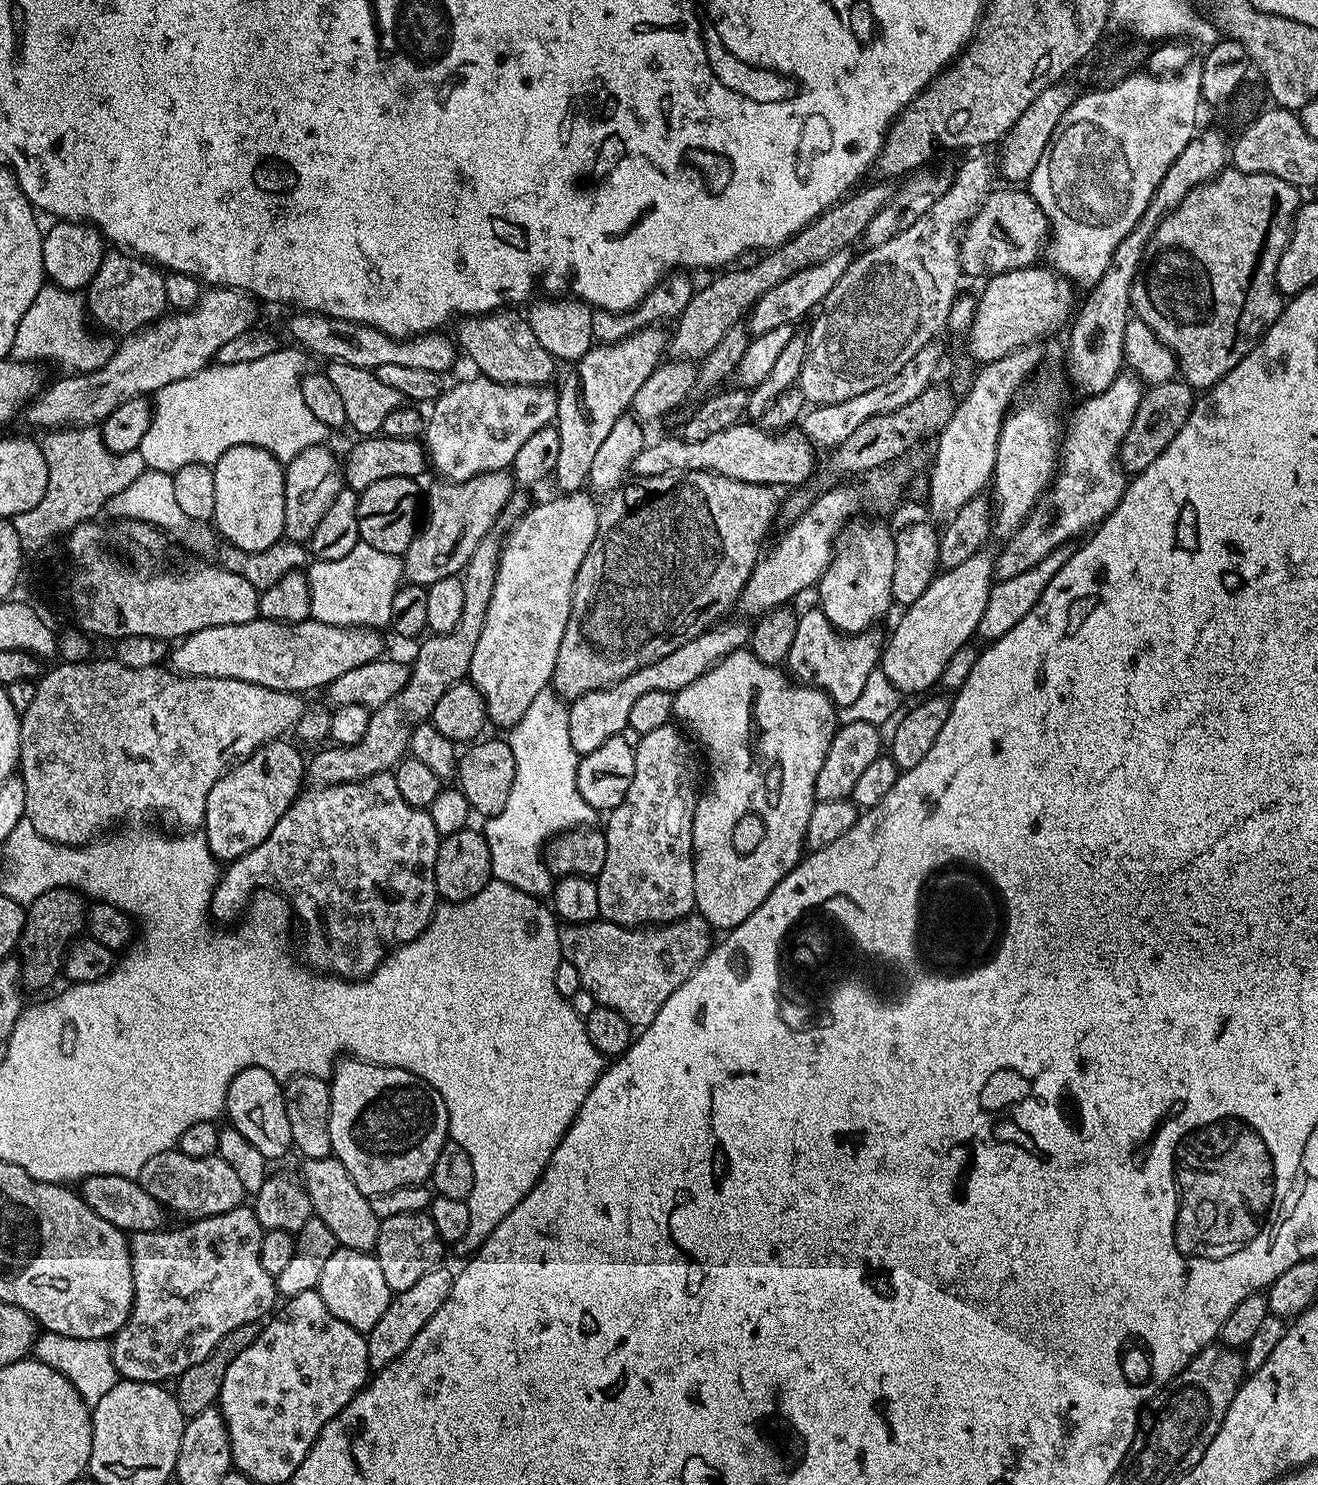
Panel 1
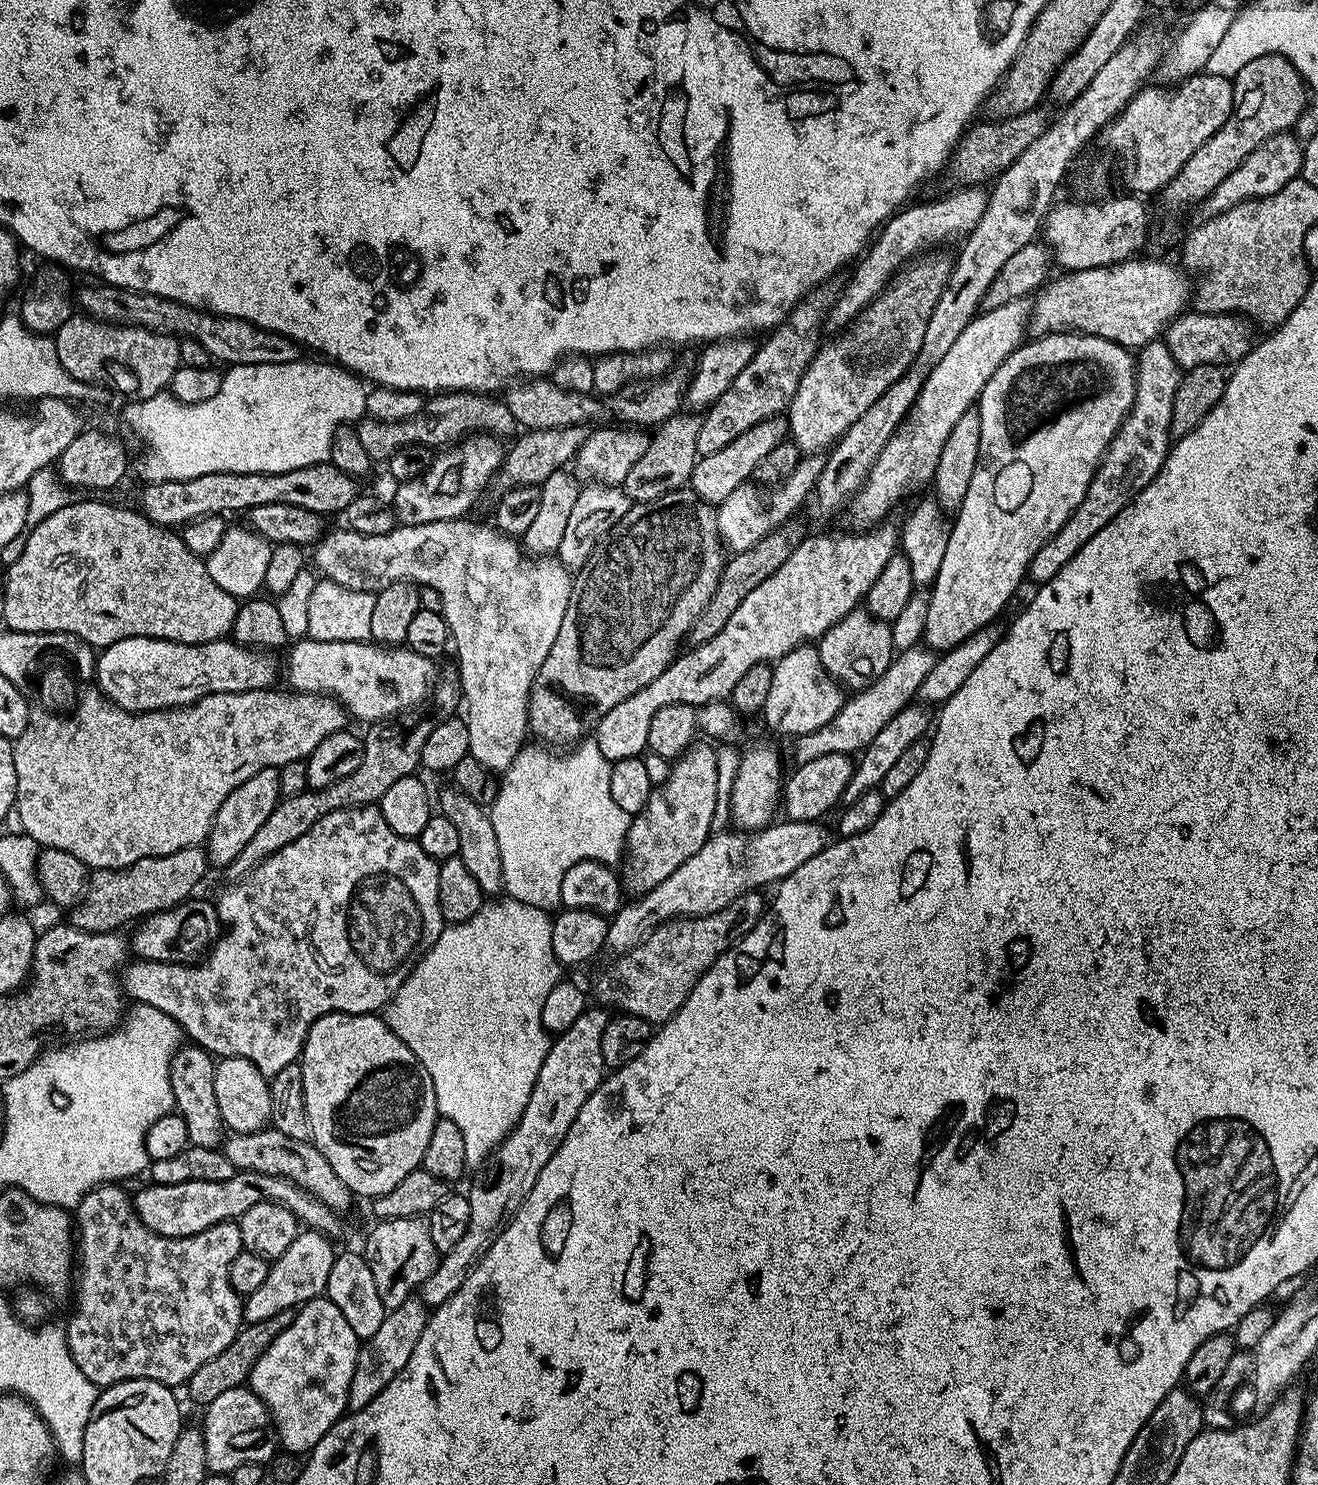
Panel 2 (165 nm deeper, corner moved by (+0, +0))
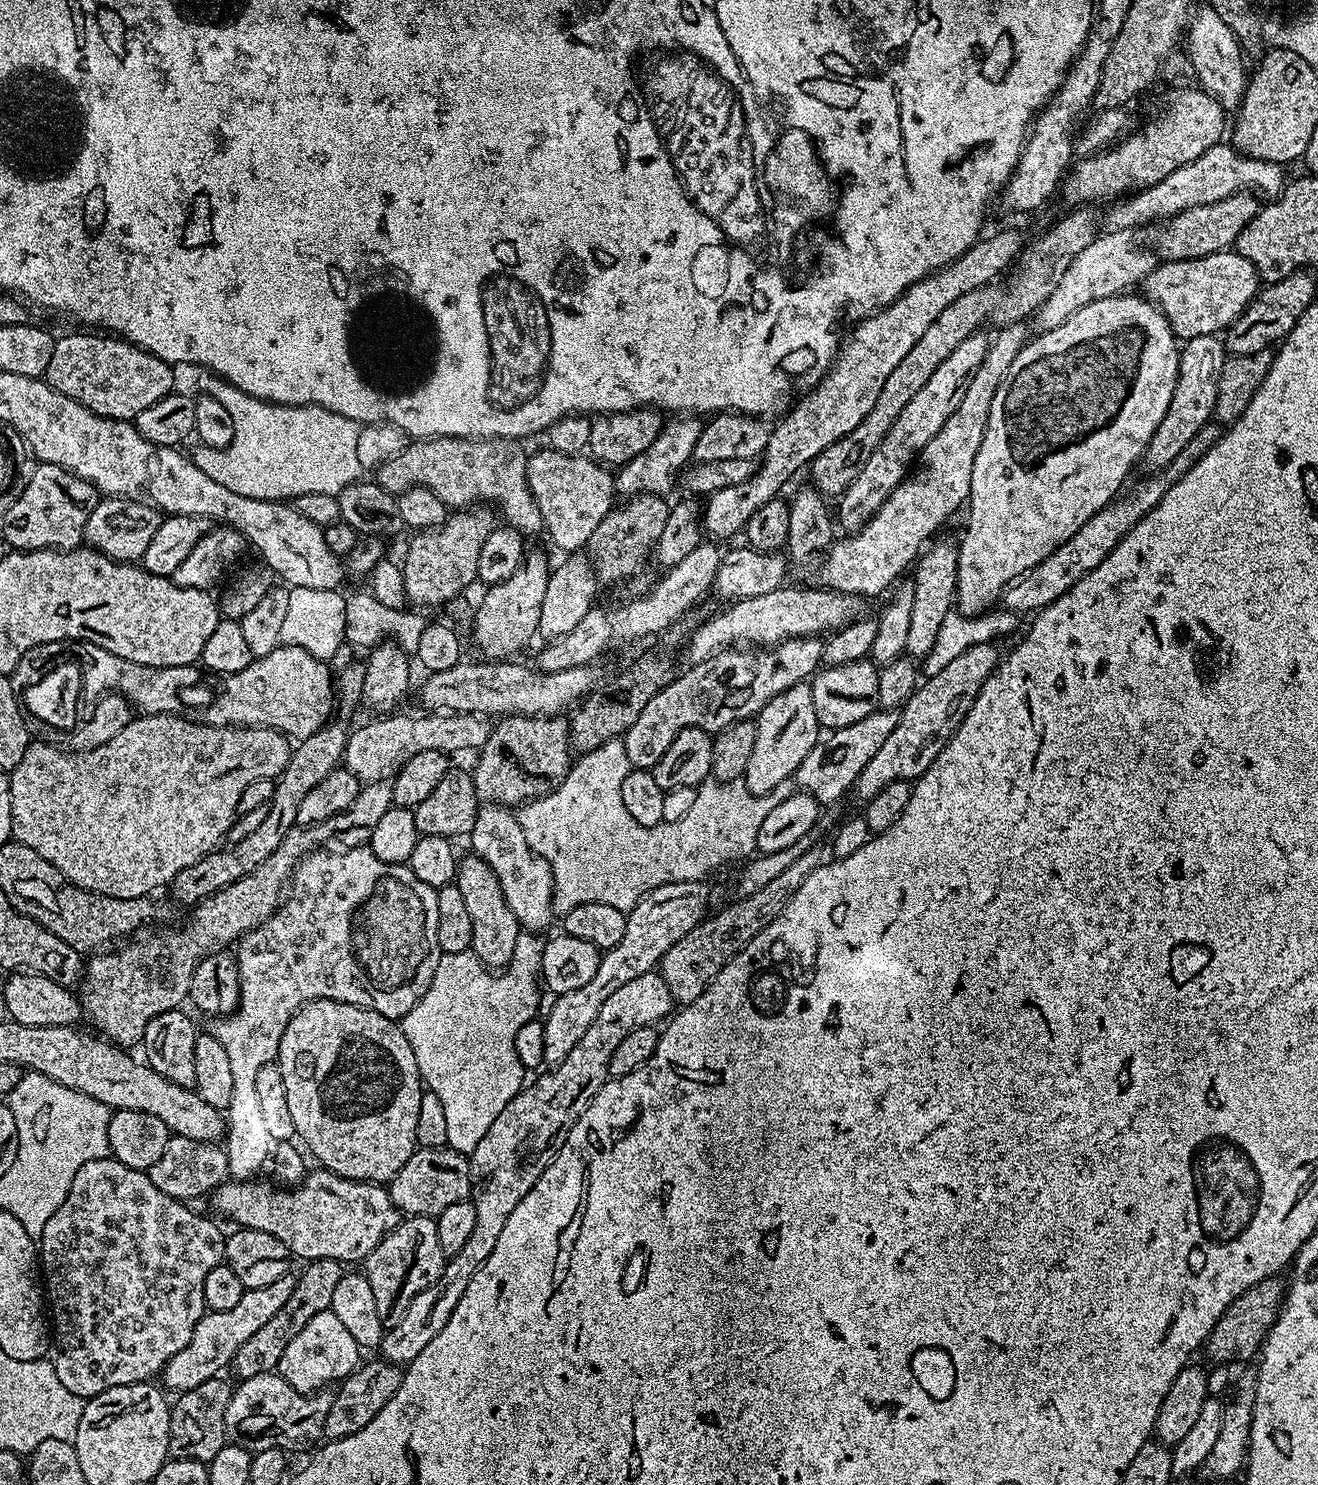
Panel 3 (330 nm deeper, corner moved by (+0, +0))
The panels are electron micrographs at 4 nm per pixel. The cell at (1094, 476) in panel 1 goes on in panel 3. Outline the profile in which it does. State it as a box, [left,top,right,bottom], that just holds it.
[1142,336,1226,470]

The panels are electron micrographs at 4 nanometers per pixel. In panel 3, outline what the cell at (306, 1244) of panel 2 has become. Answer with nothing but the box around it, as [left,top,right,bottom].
[163,1274,296,1394]

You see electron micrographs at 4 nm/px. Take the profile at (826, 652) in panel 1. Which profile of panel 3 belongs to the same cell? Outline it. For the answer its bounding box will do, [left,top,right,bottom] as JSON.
[742,683,822,796]

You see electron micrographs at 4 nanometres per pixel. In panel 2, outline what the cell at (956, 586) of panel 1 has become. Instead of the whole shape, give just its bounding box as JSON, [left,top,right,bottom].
[923,332,1136,654]

